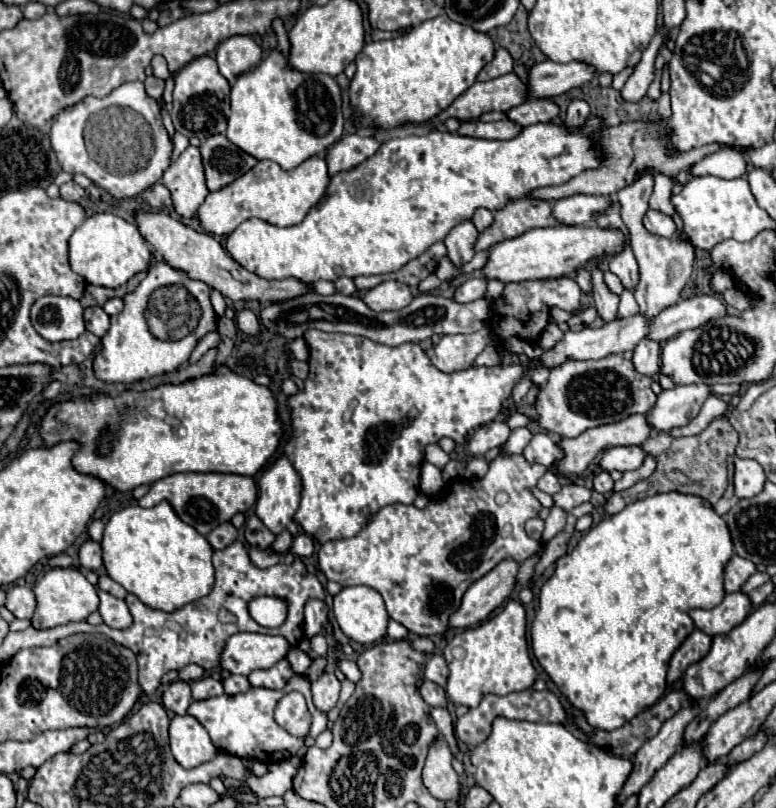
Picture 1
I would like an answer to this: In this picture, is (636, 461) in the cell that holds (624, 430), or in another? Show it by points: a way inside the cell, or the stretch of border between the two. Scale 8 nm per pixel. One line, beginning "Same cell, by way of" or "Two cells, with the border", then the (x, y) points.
Two cells, with the border (599, 470), (599, 463), (601, 462), (602, 456), (606, 453), (606, 450), (609, 450), (610, 448), (616, 446), (641, 446)

